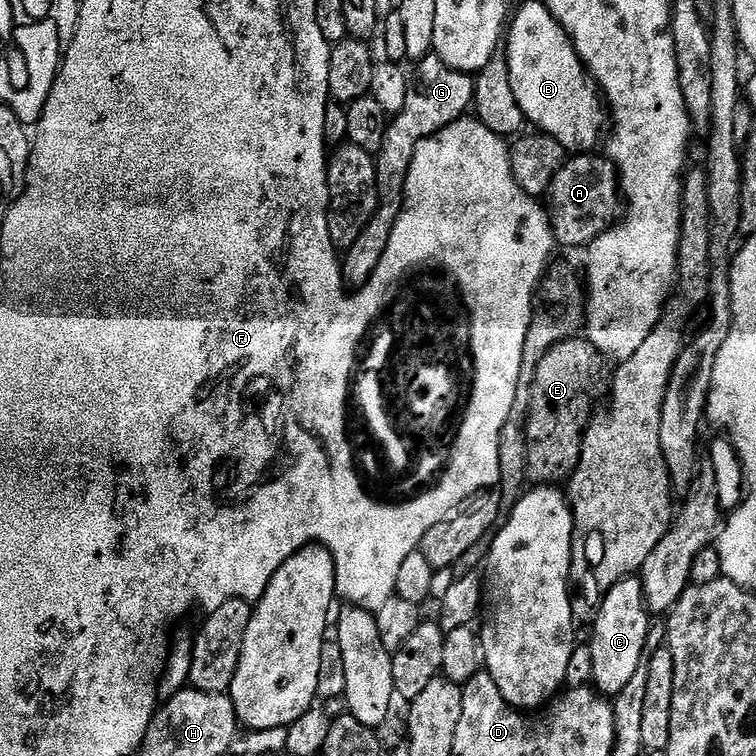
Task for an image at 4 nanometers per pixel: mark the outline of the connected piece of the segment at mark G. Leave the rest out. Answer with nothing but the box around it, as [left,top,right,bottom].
[342,54,476,289]

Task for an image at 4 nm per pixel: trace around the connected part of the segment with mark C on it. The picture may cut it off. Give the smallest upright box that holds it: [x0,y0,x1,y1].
[592,579,650,698]

